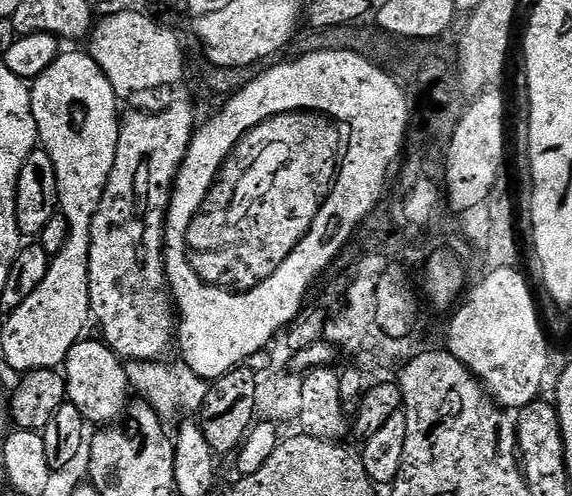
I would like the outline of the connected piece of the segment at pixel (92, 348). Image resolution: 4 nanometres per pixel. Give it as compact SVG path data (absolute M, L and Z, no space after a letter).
M82 338L71 346L63 365L68 403L74 404L93 426L109 426L122 419L131 400L131 387L122 357L100 339Z

